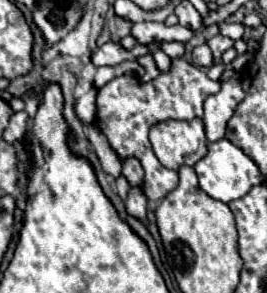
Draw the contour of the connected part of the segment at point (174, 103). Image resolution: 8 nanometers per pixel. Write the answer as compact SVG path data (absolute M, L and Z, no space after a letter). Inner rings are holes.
M173 59L171 71L161 73L157 79L139 85L135 77L117 77L103 85L97 93L97 119L95 123L107 135L111 147L122 163L127 157L137 157L145 169L143 193L149 201L163 199L179 183L177 171L171 171L159 163L149 140L149 129L157 121L165 119L195 119L203 115L203 101L219 91L219 81L211 81L203 69L187 63L185 59Z

